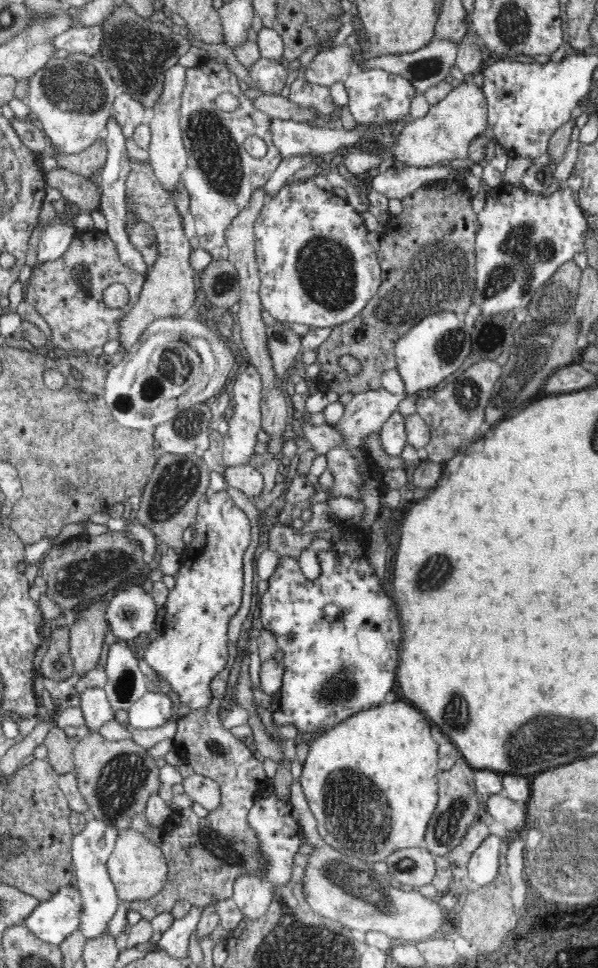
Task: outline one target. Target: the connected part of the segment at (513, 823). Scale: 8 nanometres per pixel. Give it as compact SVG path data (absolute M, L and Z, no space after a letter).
M503 793L490 794L488 797L488 810L482 811L482 814L492 821L497 829L506 829L510 833L523 830L526 823L526 809L523 803L516 803Z

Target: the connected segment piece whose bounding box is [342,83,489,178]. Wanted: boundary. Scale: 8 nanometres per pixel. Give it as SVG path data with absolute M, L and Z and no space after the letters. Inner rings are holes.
M461 83L440 102L430 106L424 117L408 119L395 132L378 138L378 144L356 146L347 151L342 166L350 174L362 178L362 175L369 175L370 170L385 170L395 166L430 168L454 158L468 158L474 138L482 135L489 126L488 112L483 89L476 84Z

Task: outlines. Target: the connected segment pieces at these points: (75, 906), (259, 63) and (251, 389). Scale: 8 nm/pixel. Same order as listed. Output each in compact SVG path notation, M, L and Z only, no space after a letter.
M76 882L59 889L50 899L34 908L22 924L48 944L59 946L66 936L79 928L82 897Z
M260 56L247 68L249 76L261 88L264 95L280 95L286 84L289 66L284 67L279 60L270 60Z
M244 360L240 366L240 370L236 376L236 382L232 384L232 392L234 392L234 414L228 420L228 432L223 440L222 457L227 466L238 466L238 464L248 464L256 442L260 434L262 434L261 424L261 399L262 399L262 378L260 374L253 368L252 364L248 364Z

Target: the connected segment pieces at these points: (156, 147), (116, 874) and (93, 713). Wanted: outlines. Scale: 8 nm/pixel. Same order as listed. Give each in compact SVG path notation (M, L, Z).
M179 62L170 66L164 74L164 84L162 84L162 94L158 96L156 104L149 113L147 124L150 127L151 142L147 152L149 153L149 162L153 171L166 190L172 192L178 188L178 180L181 180L181 174L186 168L186 150L183 144L183 137L179 118L181 117L180 103L181 94L187 83L187 67Z
M128 829L118 835L118 841L110 859L106 863L108 875L115 887L118 902L127 901L128 904L150 899L159 894L167 884L168 869L163 851L153 840L149 840L140 832Z
M87 687L80 693L80 701L85 724L90 730L89 734L100 734L100 728L106 722L115 719L108 697L102 688Z

